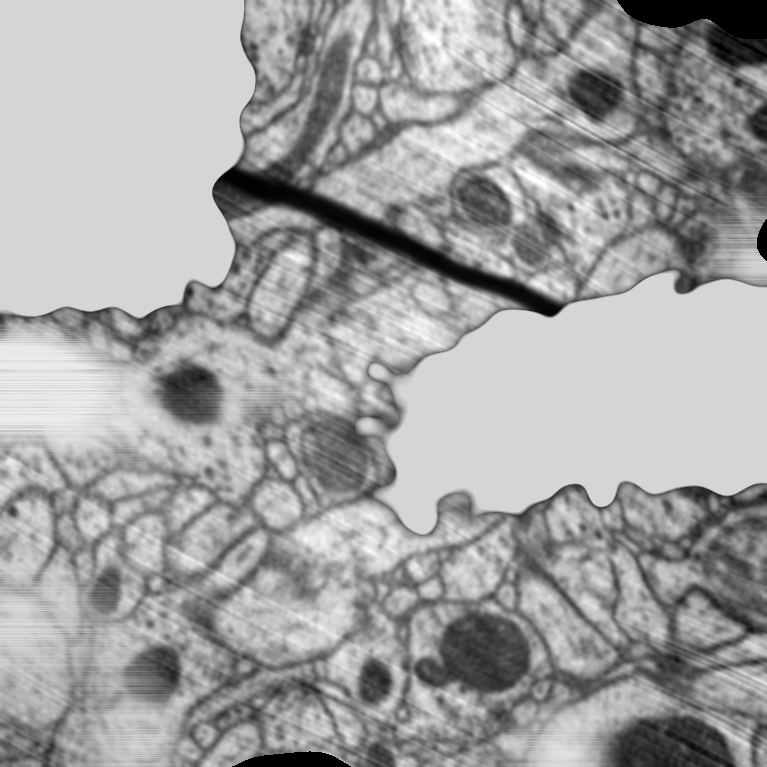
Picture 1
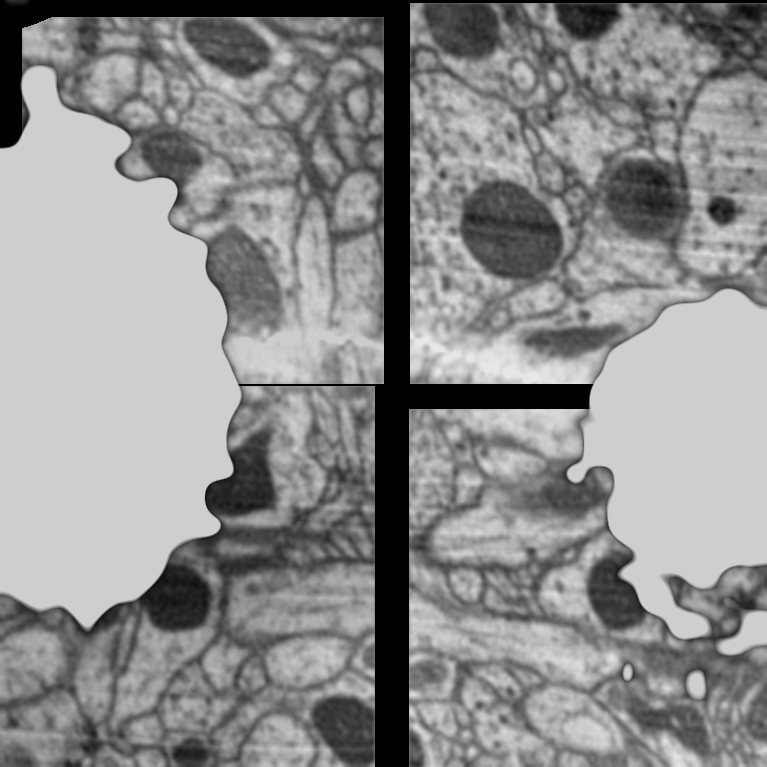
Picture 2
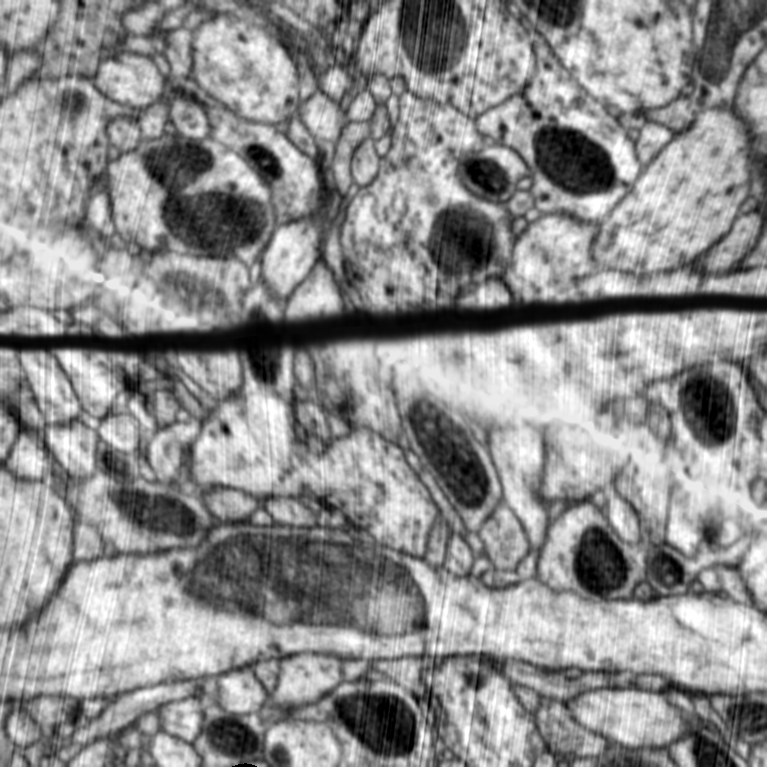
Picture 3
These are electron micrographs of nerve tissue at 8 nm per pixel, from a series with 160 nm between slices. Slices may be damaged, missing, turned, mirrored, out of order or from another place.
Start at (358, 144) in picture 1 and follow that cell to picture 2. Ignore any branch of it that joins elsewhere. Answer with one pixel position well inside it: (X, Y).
(293, 104)

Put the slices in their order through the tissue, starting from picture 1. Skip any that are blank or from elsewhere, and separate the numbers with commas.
1, 3, 2

